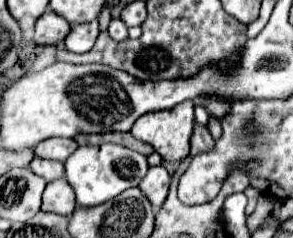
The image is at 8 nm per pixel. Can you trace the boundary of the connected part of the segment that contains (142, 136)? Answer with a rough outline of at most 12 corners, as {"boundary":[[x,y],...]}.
{"boundary":[[194,103],[136,119],[130,133],[164,161],[188,157]]}

